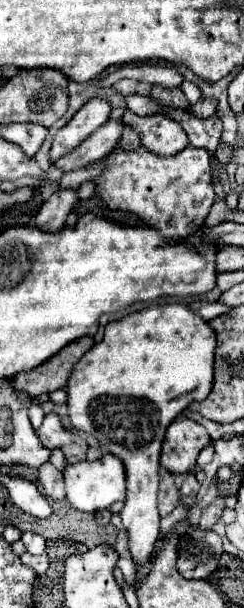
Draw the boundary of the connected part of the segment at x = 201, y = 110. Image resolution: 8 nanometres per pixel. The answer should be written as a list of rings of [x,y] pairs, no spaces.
[[[200,99],[196,105],[190,107],[190,111],[198,117],[212,117],[216,113],[218,101],[216,99]]]

